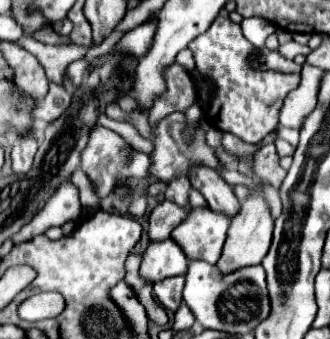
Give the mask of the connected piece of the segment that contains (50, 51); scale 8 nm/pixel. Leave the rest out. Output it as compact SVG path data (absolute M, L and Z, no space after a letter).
M22 36L20 40L16 40L16 44L20 44L20 48L32 52L40 64L46 68L46 74L50 80L62 84L62 72L66 70L66 66L78 58L82 58L86 54L88 48L74 48L74 46L46 46L42 42L36 42L30 36Z

